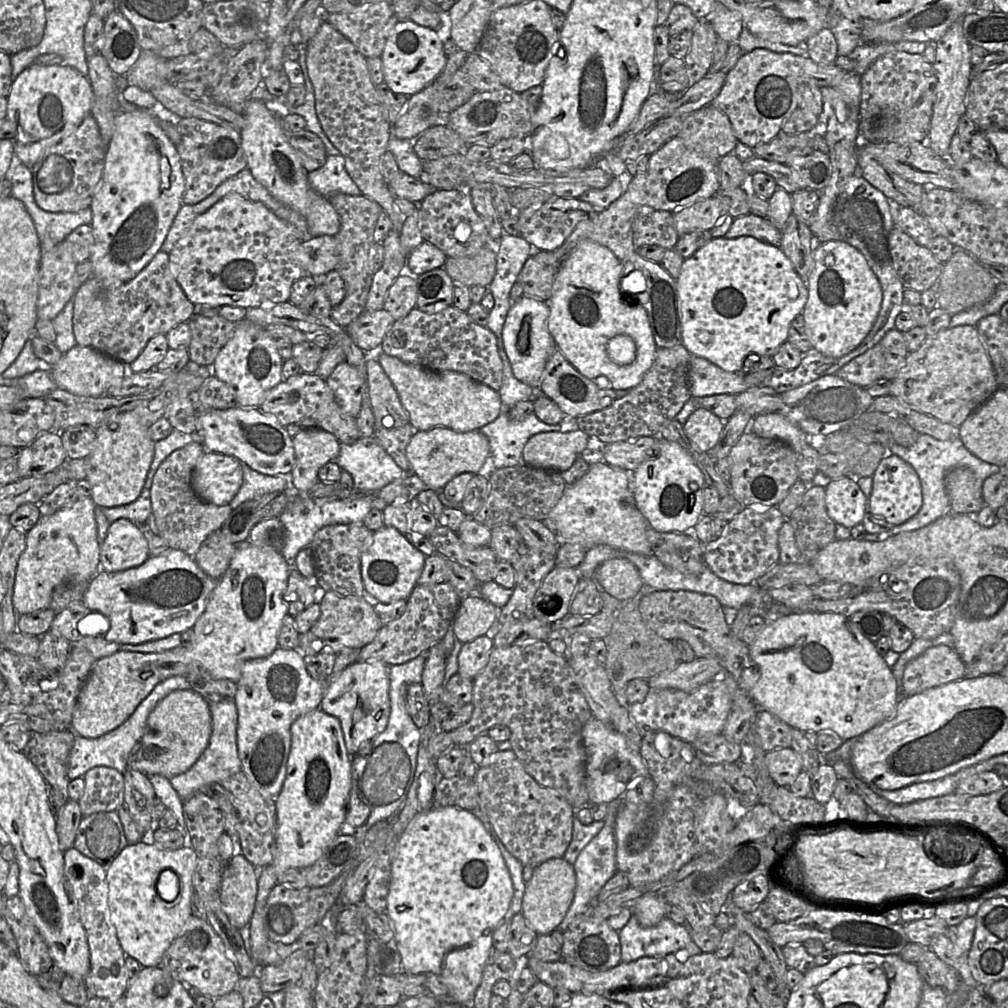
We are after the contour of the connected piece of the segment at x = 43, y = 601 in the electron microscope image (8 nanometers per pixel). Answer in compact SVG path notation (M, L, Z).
M91 496L79 497L70 507L49 516L41 516L37 524L26 533L26 549L18 561L13 591L13 605L18 614L48 609L52 593L58 586L69 580L89 582L98 571L101 571L95 508Z

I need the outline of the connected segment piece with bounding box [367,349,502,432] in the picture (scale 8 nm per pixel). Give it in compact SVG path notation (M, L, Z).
M381 349L367 354L368 357L375 357L384 369L409 415L409 424L419 431L436 427L445 427L456 432L478 431L493 422L501 413L502 401L499 392L464 373L452 370L431 371L389 356Z

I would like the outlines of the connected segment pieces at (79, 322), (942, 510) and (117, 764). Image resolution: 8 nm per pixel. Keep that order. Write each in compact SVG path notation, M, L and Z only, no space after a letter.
M159 251L133 279L117 288L108 288L99 278L90 276L77 288L73 302L73 333L77 345L92 347L125 365L129 365L139 356L153 336L166 335L173 327L187 322L197 313L196 306L188 300L174 278L168 254L162 251Z
M918 434L913 445L904 447L897 443L892 443L889 445L888 451L898 455L913 467L921 482L923 502L918 513L907 522L893 526L885 532L874 534L874 536L878 536L879 541L886 540L890 536L899 533L918 530L951 513L951 505L944 482L945 475L950 469L961 466L967 467L980 481L984 481L1001 470L1001 467L985 462L972 454L959 437L954 440L939 440L926 434Z
M183 676L169 677L158 683L150 694L138 705L132 715L116 729L94 739L76 735L73 747L69 754L68 778L73 780L79 777L84 777L88 770L97 766L113 768L124 774L128 769L128 757L133 746L142 739L145 733L149 714L160 700L175 690L192 689L191 685Z

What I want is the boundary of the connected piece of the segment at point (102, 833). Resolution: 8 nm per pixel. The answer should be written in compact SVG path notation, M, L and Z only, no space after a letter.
M108 811L84 816L81 819L73 848L107 870L127 845L117 811Z

